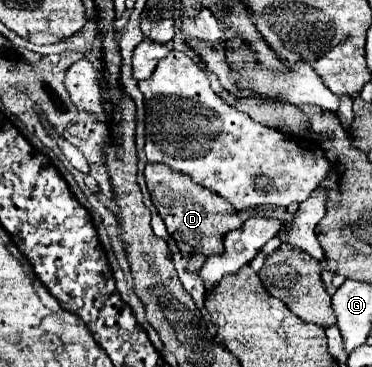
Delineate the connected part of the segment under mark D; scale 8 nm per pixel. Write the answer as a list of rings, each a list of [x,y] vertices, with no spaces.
[[[147,164],[145,180],[153,204],[167,226],[167,232],[177,242],[183,254],[203,254],[203,256],[223,254],[225,234],[243,226],[243,220],[237,216],[233,206],[225,202],[225,198],[211,194],[203,186],[195,184],[189,176],[175,172],[165,164]]]

